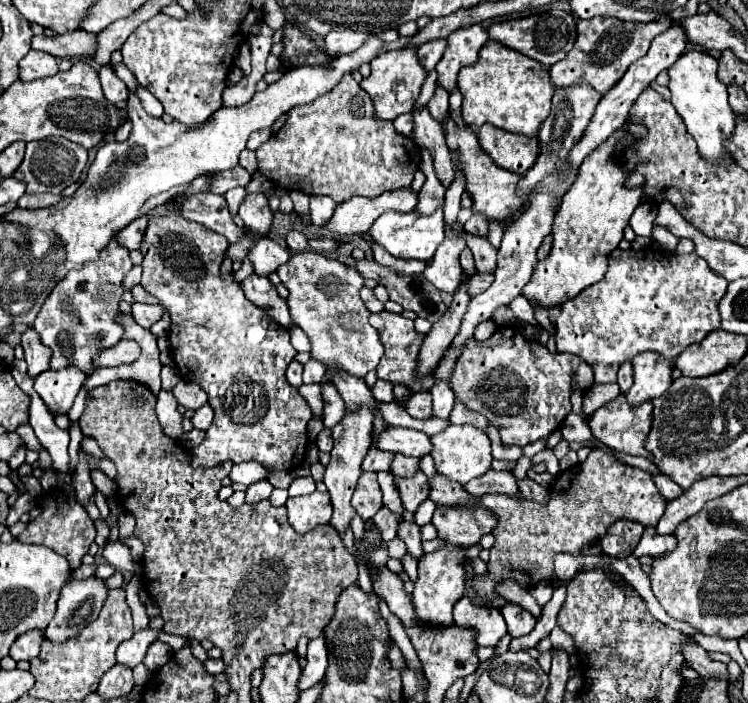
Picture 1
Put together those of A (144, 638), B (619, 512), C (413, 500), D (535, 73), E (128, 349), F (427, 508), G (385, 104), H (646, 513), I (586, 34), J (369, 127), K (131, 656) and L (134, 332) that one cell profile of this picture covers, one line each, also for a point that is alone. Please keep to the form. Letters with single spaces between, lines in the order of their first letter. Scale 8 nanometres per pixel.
A K
B H
C
D
E
F
G
I
J
L

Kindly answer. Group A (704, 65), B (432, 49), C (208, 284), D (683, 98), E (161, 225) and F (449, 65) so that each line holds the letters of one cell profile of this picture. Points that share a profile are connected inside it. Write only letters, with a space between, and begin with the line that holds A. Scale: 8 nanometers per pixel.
A D
B
C E
F

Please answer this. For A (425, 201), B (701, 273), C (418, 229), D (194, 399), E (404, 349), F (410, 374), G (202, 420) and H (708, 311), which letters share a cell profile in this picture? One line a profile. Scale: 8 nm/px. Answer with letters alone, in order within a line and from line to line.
A
B H
C
D
E F
G

